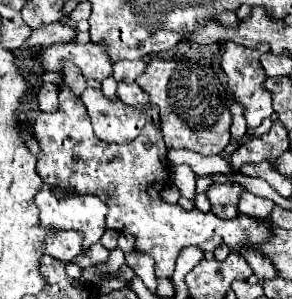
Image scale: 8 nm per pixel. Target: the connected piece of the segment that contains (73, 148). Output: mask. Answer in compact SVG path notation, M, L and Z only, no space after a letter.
M58 85L58 101L60 107L54 113L40 111L34 121L34 135L40 143L40 155L38 155L38 173L44 183L60 185L64 189L72 189L76 193L94 193L98 195L106 207L106 227L112 227L116 231L124 231L136 237L136 251L144 251L154 257L156 261L156 277L170 277L176 265L176 257L184 247L196 245L204 251L214 251L220 243L226 243L230 249L236 249L238 245L254 245L262 243L270 237L270 227L266 223L260 223L256 219L246 219L246 215L234 217L234 219L219 219L211 211L202 212L196 208L187 211L180 205L168 205L162 201L160 191L170 185L170 161L168 161L168 147L164 145L160 127L146 125L138 139L130 143L102 143L92 131L90 117L86 115L86 107L76 97L68 85Z

